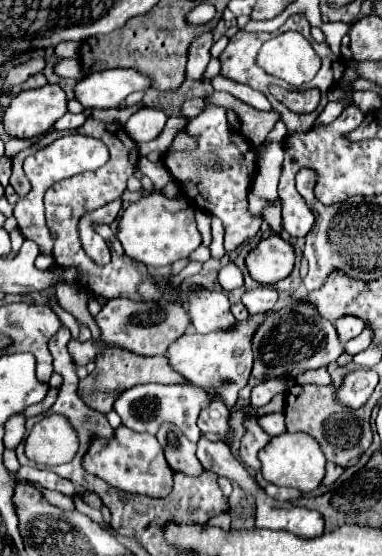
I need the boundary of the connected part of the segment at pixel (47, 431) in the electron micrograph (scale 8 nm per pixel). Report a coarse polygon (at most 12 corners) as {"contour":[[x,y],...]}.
{"contour":[[62,415],[44,417],[25,439],[36,464],[70,462],[79,447]]}

